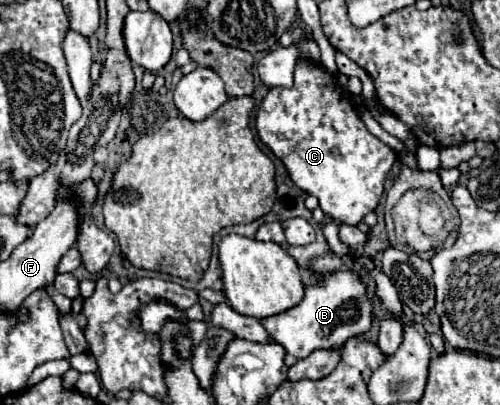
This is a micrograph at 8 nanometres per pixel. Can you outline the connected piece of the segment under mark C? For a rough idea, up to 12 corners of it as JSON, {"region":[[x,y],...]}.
{"region":[[302,56],[260,140],[322,212],[356,226],[398,160],[336,76]]}

